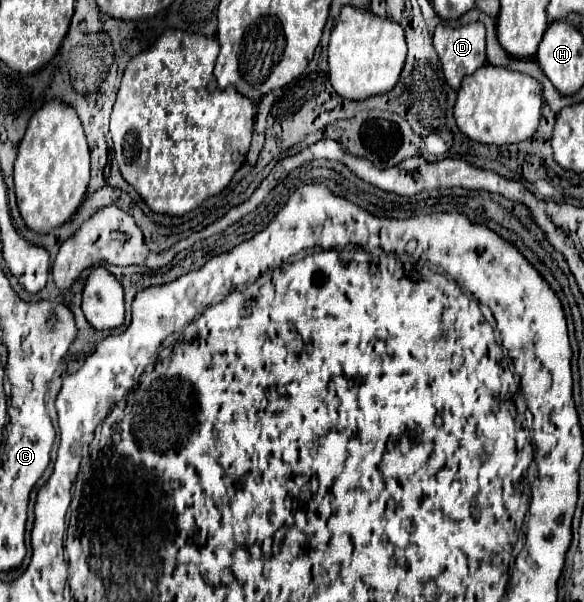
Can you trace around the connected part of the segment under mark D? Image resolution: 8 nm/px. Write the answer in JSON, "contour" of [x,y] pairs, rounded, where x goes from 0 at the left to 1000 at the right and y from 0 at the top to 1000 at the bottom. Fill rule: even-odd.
{"contour":[[[822,35],[791,45],[750,42],[740,68],[757,101],[760,128],[777,148],[788,145],[791,128],[808,125],[815,115],[832,108],[832,65]]]}

